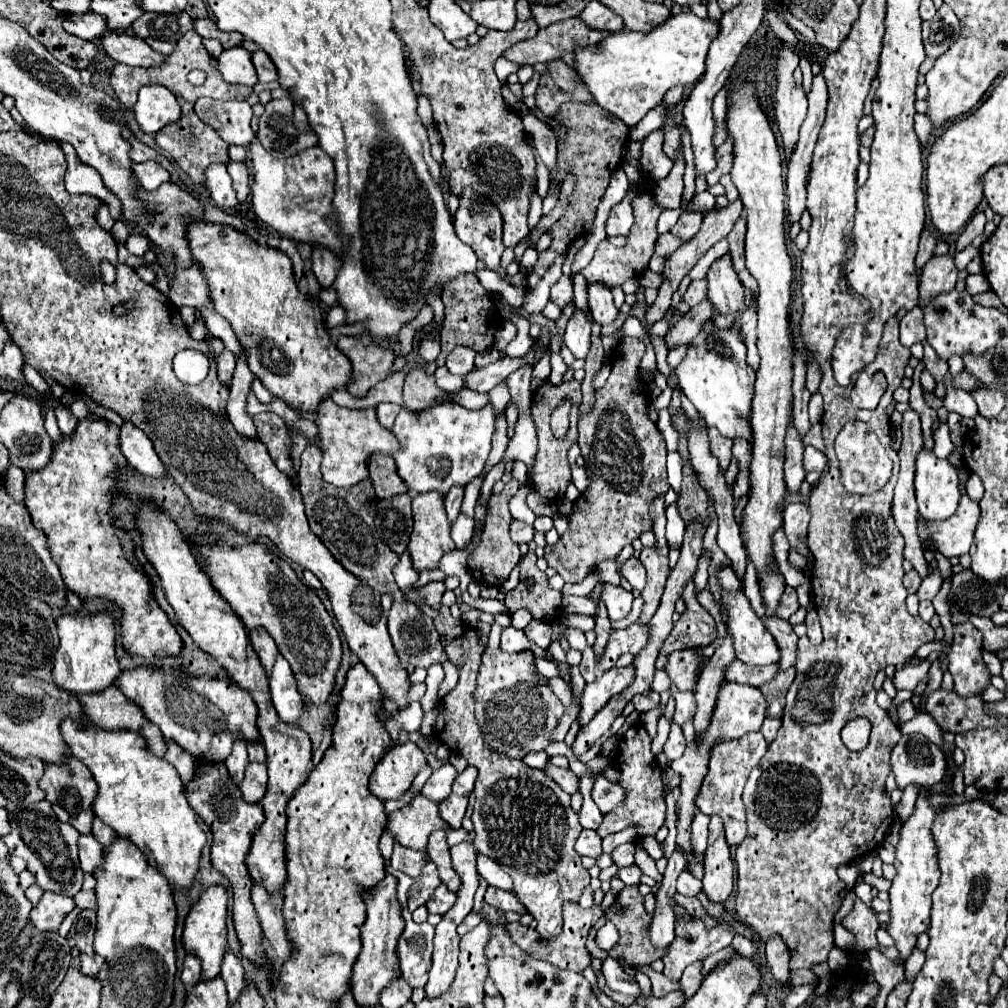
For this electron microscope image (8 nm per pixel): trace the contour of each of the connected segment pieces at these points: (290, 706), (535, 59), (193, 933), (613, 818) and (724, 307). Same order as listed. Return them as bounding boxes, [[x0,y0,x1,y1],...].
[[269,653,303,723],[503,19,611,65],[183,885,227,977],[597,725,665,839],[707,253,745,315]]

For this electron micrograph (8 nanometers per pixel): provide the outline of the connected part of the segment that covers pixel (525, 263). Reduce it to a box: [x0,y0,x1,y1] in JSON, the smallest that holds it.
[521,248,538,273]

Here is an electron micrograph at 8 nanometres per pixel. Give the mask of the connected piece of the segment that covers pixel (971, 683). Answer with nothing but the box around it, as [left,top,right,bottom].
[947,621,989,697]

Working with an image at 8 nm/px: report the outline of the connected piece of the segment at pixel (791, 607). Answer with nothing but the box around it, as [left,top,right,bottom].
[775,587,799,619]

